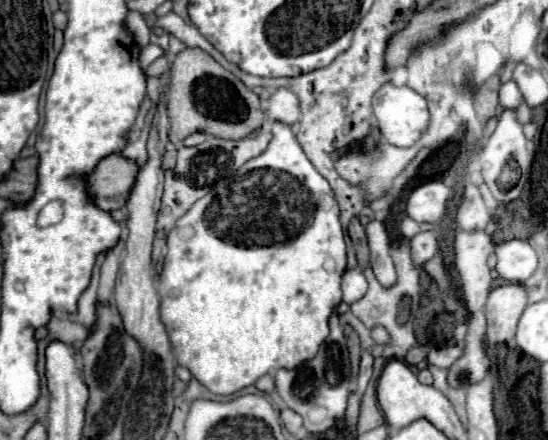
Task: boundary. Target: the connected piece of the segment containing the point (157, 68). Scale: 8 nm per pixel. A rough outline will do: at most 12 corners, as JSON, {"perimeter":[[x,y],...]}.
{"perimeter":[[168,56],[146,68],[146,76],[160,76],[168,68]]}

